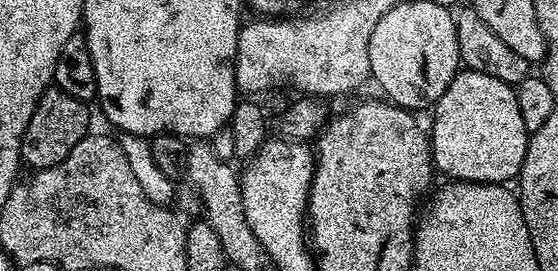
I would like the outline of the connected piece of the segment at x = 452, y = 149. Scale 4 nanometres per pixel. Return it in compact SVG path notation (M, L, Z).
M461 69L457 71L456 75L450 81L450 85L446 89L446 93L442 93L442 97L434 104L432 115L432 131L430 127L430 142L432 144L432 162L435 170L440 171L452 181L459 181L462 183L498 183L501 185L507 184L509 181L515 180L522 169L522 161L526 157L526 149L528 148L528 137L530 132L526 129L526 125L522 125L522 113L518 109L518 97L516 96L513 84L503 83L498 81L498 77L490 77L486 73L478 73L477 71L470 71Z

